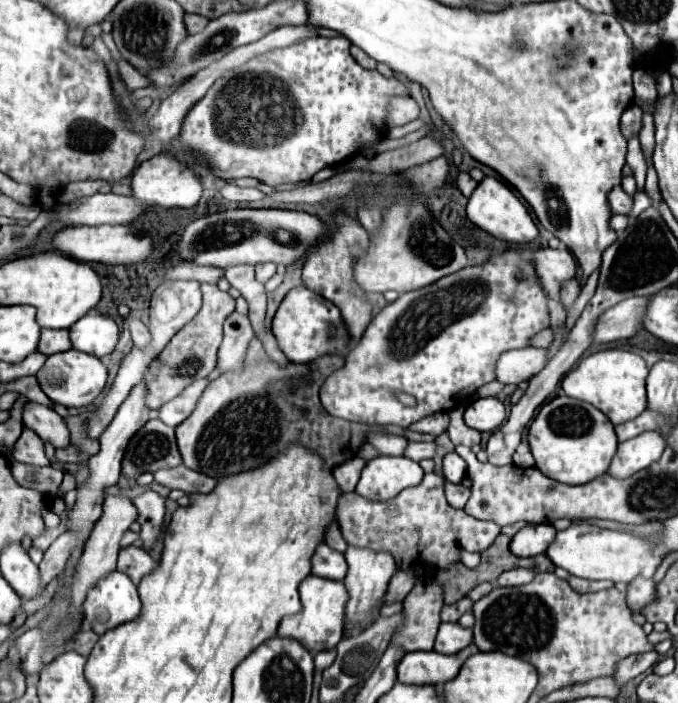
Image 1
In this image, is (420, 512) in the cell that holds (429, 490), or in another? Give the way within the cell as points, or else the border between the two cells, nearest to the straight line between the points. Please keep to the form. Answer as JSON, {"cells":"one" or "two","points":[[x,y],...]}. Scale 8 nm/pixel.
{"cells":"one","points":[[431,505]]}

